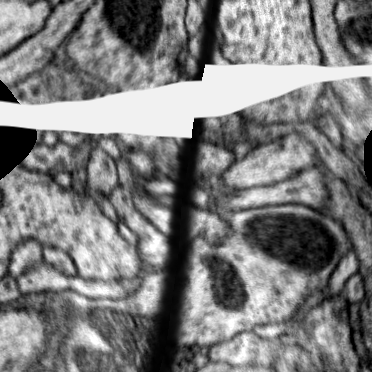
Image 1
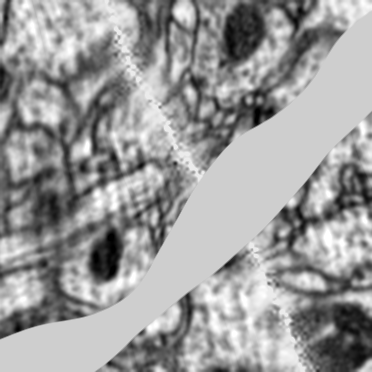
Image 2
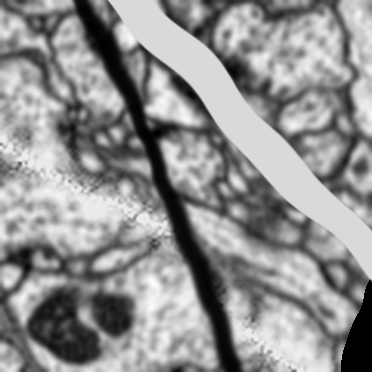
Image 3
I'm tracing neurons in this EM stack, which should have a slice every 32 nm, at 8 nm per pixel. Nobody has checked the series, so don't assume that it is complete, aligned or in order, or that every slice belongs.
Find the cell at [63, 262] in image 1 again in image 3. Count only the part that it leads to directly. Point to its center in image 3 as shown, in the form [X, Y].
[40, 262]

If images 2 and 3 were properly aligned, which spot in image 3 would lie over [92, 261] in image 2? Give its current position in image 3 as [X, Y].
[225, 296]

